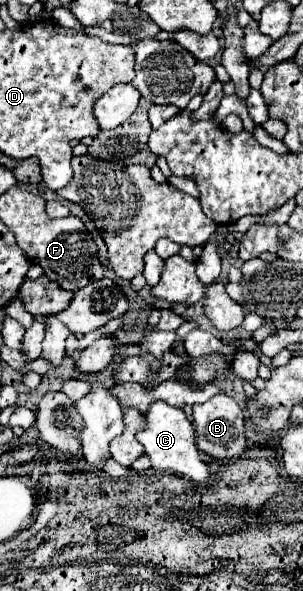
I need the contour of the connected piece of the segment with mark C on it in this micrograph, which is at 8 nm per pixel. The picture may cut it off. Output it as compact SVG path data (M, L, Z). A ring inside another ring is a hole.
M159 400L159 402L153 402L149 406L145 420L147 420L147 428L137 434L137 440L145 446L145 452L151 458L151 464L155 470L175 474L175 476L187 476L199 484L205 484L211 478L209 464L205 462L201 450L197 448L195 428L187 420L183 410L173 408L173 406Z

